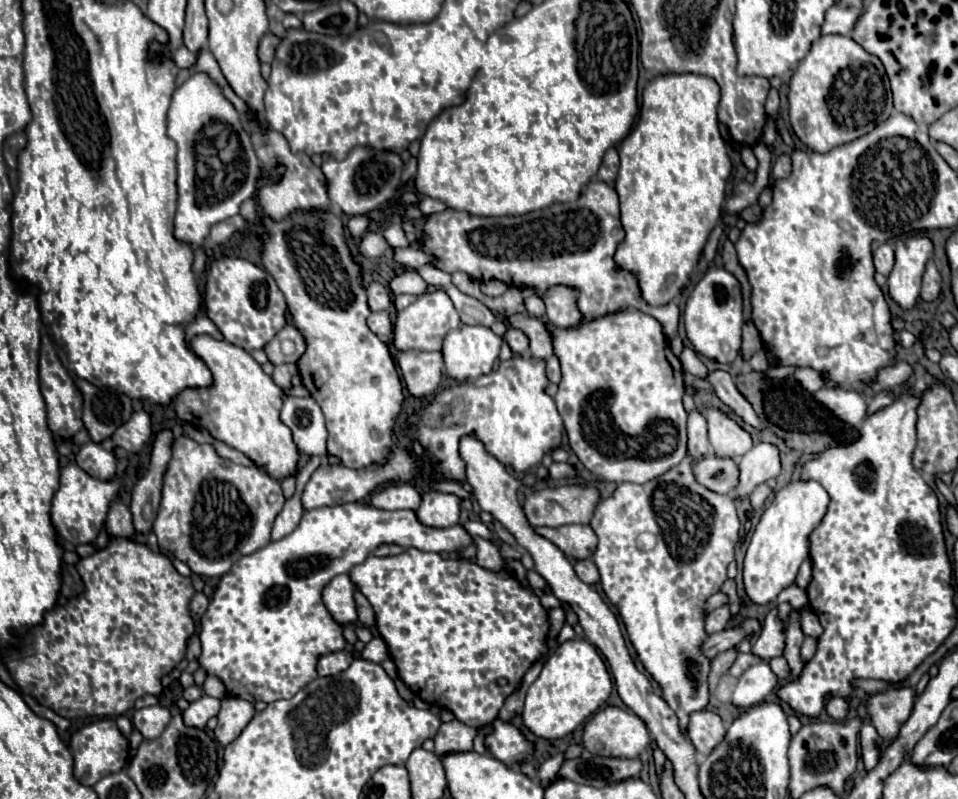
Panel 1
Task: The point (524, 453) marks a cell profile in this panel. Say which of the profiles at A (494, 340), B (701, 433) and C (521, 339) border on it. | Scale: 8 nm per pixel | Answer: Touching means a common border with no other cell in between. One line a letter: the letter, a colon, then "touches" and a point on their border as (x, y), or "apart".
A: touches (475, 378)
B: apart
C: touches (521, 355)

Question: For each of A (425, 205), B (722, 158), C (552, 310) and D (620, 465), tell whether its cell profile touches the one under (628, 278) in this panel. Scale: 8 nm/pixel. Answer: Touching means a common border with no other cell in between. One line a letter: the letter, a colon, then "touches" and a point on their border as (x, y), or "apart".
A: touches (436, 213)
B: touches (621, 242)
C: touches (571, 289)
D: touches (612, 313)

